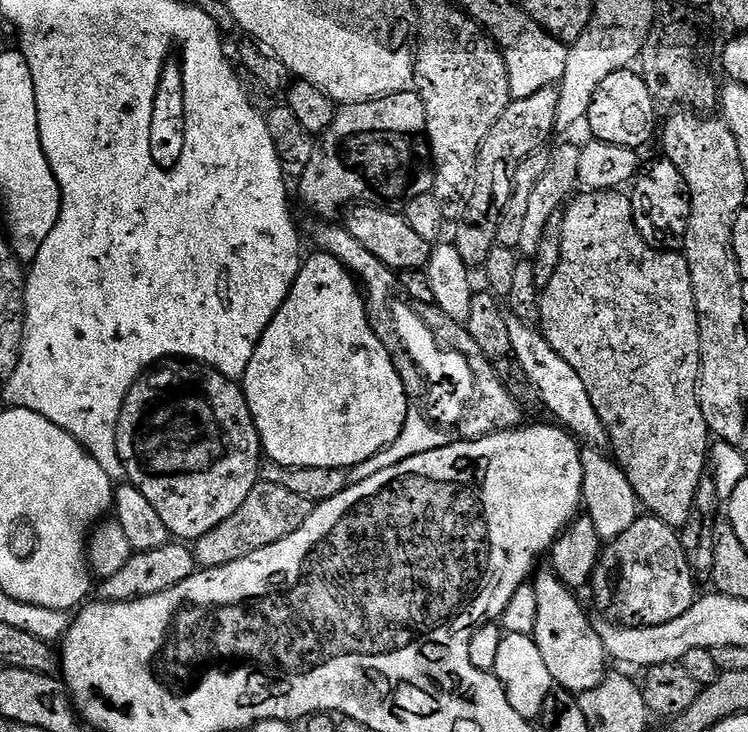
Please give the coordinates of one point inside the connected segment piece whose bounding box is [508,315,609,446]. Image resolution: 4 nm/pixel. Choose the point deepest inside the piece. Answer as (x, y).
(557, 384)

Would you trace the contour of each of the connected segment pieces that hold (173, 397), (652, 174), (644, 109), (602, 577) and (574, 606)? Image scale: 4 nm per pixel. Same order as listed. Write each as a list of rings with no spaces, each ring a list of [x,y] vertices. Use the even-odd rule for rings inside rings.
[[[164,362],[145,372],[136,381],[136,385],[130,390],[130,394],[122,406],[122,414],[118,418],[116,441],[118,442],[118,454],[124,463],[127,483],[142,490],[142,494],[149,500],[150,506],[154,506],[154,510],[158,510],[162,522],[166,522],[166,530],[180,542],[194,542],[198,538],[202,538],[202,534],[210,534],[210,530],[214,530],[214,526],[218,526],[218,522],[226,522],[226,518],[230,518],[230,514],[234,514],[234,510],[238,510],[238,506],[242,506],[242,502],[246,502],[250,490],[254,490],[254,486],[262,476],[260,435],[248,409],[243,387],[237,381],[231,380],[229,376],[224,376],[218,370],[199,362]]]
[[[659,158],[653,164],[645,163],[636,173],[636,179],[630,188],[630,199],[632,201],[632,213],[634,214],[634,226],[638,226],[638,234],[650,247],[657,250],[676,250],[683,245],[684,235],[690,222],[690,194],[686,186],[686,178],[667,158]]]
[[[639,71],[615,72],[610,74],[610,78],[606,78],[606,82],[602,82],[602,86],[598,86],[594,94],[594,102],[590,102],[586,125],[588,124],[595,139],[610,142],[614,146],[640,150],[643,149],[643,144],[651,142],[655,132],[657,135],[656,107],[658,107],[657,101]]]
[[[651,514],[641,515],[618,539],[605,543],[590,593],[600,608],[616,608],[628,628],[662,626],[686,614],[698,598],[698,581],[682,550],[680,533]],[[628,616],[628,617],[624,617]]]
[[[551,570],[537,571],[532,589],[538,600],[538,618],[534,621],[531,637],[542,653],[542,659],[550,670],[550,678],[557,688],[565,688],[568,692],[579,694],[592,690],[598,682],[604,680],[606,653],[602,646],[602,638],[598,638],[593,617],[584,613],[575,591],[567,588],[560,577]]]

